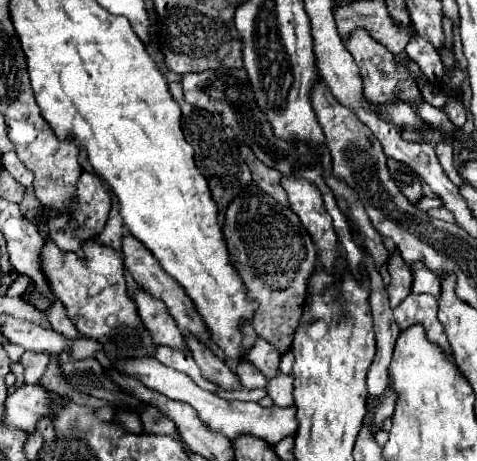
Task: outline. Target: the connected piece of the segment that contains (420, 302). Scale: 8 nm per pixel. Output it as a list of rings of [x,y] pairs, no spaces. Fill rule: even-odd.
[[[409,294],[397,308],[393,308],[393,316],[395,316],[395,322],[399,324],[399,330],[407,330],[409,326],[413,324],[421,324],[425,328],[425,334],[431,342],[439,344],[443,348],[445,354],[451,356],[451,362],[453,362],[453,354],[451,354],[451,346],[447,342],[447,336],[443,332],[443,326],[439,324],[437,320],[437,298],[431,296],[431,294]]]

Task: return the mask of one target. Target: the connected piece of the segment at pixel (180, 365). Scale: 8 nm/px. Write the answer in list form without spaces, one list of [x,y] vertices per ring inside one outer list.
[[[159,346],[155,358],[157,358],[161,364],[165,364],[165,366],[171,366],[171,368],[175,368],[175,370],[179,370],[179,372],[187,372],[187,374],[189,374],[201,388],[205,388],[205,390],[211,390],[211,392],[221,390],[219,386],[211,386],[211,384],[203,378],[199,366],[195,366],[195,360],[191,358],[191,352],[185,352],[185,350],[169,350],[169,346]]]

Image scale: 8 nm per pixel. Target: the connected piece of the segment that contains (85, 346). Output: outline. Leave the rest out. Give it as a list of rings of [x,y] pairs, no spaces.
[[[81,336],[79,340],[71,342],[71,354],[75,358],[87,358],[87,356],[95,356],[99,350],[103,350],[103,346],[97,342],[97,340],[91,340],[91,338],[85,338]]]

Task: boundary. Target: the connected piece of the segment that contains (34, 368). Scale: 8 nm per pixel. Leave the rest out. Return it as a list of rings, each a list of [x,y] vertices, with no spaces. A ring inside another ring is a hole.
[[[27,350],[21,356],[21,364],[25,368],[25,382],[35,384],[35,382],[39,382],[39,378],[43,376],[43,372],[49,364],[49,354],[39,354],[39,352]]]

